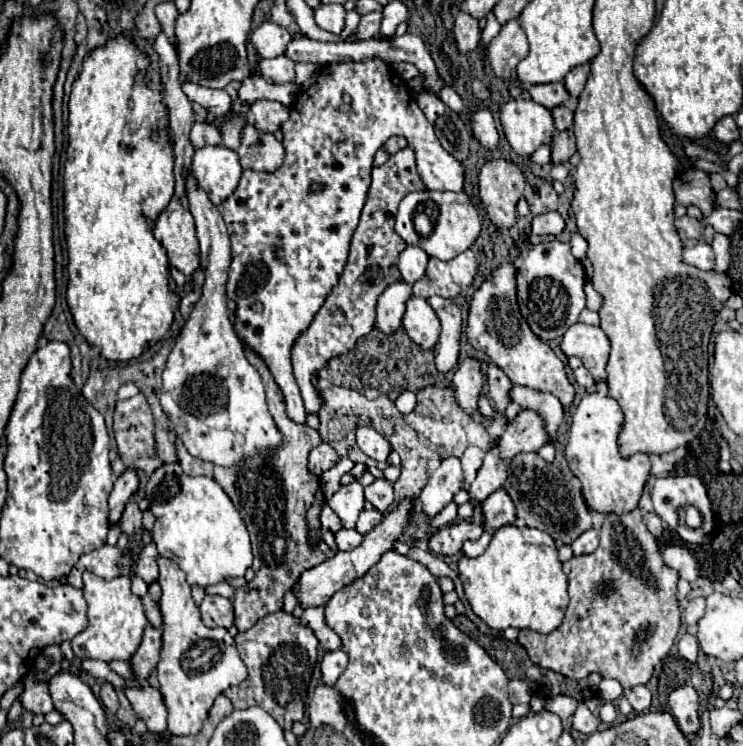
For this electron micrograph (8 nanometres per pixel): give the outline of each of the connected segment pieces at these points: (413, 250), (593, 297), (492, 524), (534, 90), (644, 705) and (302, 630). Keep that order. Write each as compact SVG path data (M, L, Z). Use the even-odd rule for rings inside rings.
M406 246L406 250L398 258L398 270L402 274L402 280L408 284L414 284L422 278L428 264L428 254L420 246Z
M586 282L586 308L590 308L590 310L598 310L600 306L602 306L602 296L592 288L592 282Z
M498 488L494 494L490 494L490 498L482 502L482 514L484 514L484 526L492 530L512 524L516 518L514 502L502 488Z
M550 82L550 84L542 84L542 86L530 86L528 92L530 92L534 102L542 104L548 110L552 110L554 106L560 106L560 104L564 104L568 100L568 92L566 92L562 82Z
M634 686L630 690L624 690L624 696L638 714L650 708L650 690L646 686Z
M278 610L260 618L250 630L238 632L234 642L240 658L248 666L248 678L238 686L230 686L224 694L232 700L234 708L260 706L282 728L290 730L292 724L304 716L304 698L312 676L312 662L316 662L318 652L316 636L310 628L302 626L298 618Z

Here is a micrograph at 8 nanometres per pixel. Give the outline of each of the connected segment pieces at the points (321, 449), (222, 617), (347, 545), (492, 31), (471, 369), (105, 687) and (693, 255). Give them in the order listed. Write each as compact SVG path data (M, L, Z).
M324 442L310 452L310 470L316 476L320 476L328 468L326 464L338 464L338 462L340 462L340 456L336 454L336 450Z
M204 596L200 604L200 616L208 628L216 628L216 626L230 628L234 624L232 602L222 596Z
M340 528L336 532L336 546L338 550L352 550L362 542L362 534L358 534L356 530L348 530L348 528Z
M490 12L490 14L486 16L486 26L484 26L484 30L482 30L480 46L482 46L482 48L486 48L486 46L488 46L488 42L490 42L498 32L500 32L500 24L498 24L496 16Z
M466 358L462 360L456 370L454 370L454 396L458 406L474 416L478 410L478 398L482 394L482 386L484 386L484 378L480 372L480 362L476 358Z
M102 682L102 686L100 686L100 700L106 706L106 712L110 716L114 716L116 710L118 710L118 706L120 706L120 702L118 702L116 690L114 690L114 686L110 682Z
M698 242L694 248L684 248L684 262L700 270L712 270L714 268L714 250L706 242Z

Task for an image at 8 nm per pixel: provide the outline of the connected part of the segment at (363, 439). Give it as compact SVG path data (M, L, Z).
M360 426L356 430L356 444L358 448L368 454L370 458L378 460L378 462L386 462L388 454L390 454L390 444L386 442L386 438L382 434L378 434L374 428L370 426Z

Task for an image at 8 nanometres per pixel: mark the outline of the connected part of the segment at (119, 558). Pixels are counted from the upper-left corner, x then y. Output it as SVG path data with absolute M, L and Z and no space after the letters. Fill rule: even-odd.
M102 546L78 560L74 570L70 570L70 574L68 574L68 584L82 588L82 572L84 570L88 570L104 580L112 580L120 574L130 574L132 564L134 562L128 556L128 552L122 554L122 552L118 552L116 546ZM118 562L122 562L122 568L118 568Z

